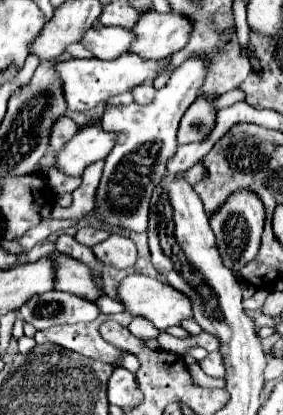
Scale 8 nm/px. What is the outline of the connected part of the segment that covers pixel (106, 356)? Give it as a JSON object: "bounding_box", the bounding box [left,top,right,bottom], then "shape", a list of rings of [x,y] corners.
{"bounding_box":[34,312,133,363],"shape":[[[128,312],[115,315],[98,315],[92,323],[76,323],[76,325],[54,325],[34,335],[36,343],[54,343],[58,347],[76,351],[90,359],[102,363],[114,363],[120,359],[122,351],[104,341],[98,333],[98,325],[106,319],[118,321],[122,326],[128,326],[133,316]]]}

